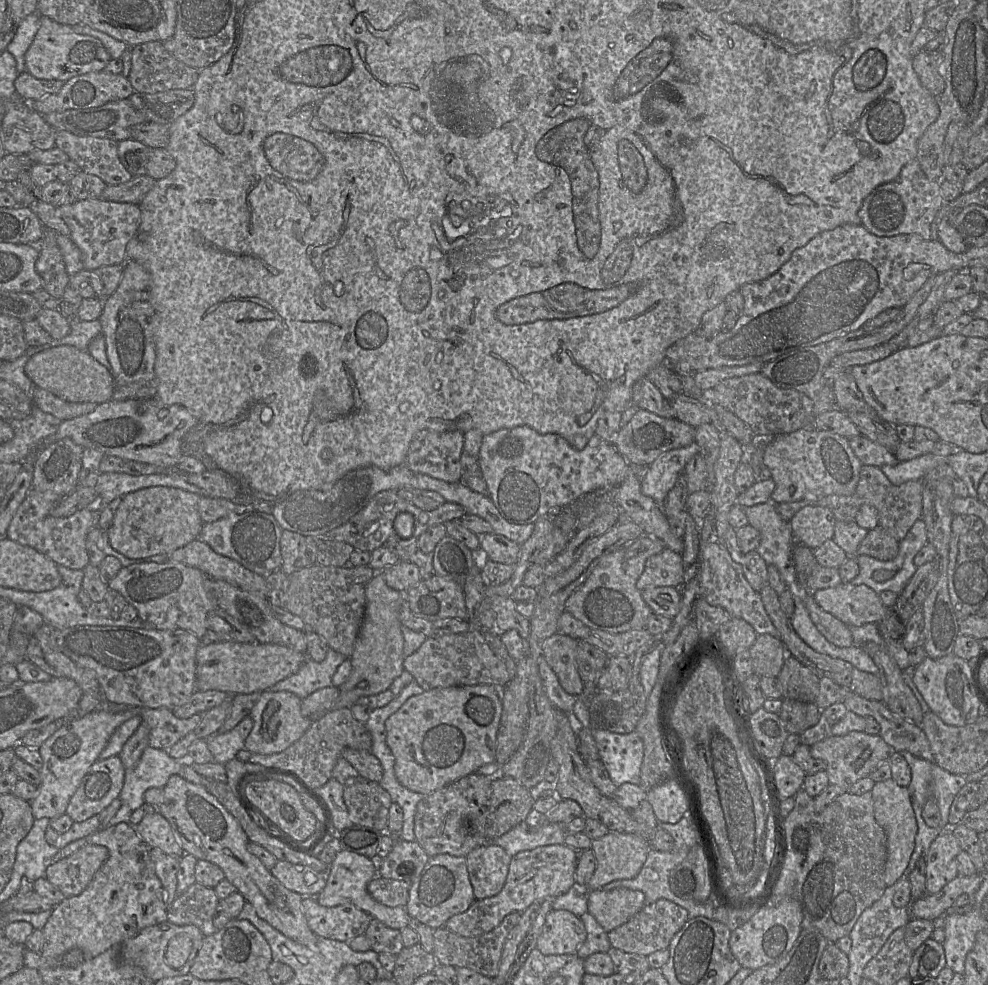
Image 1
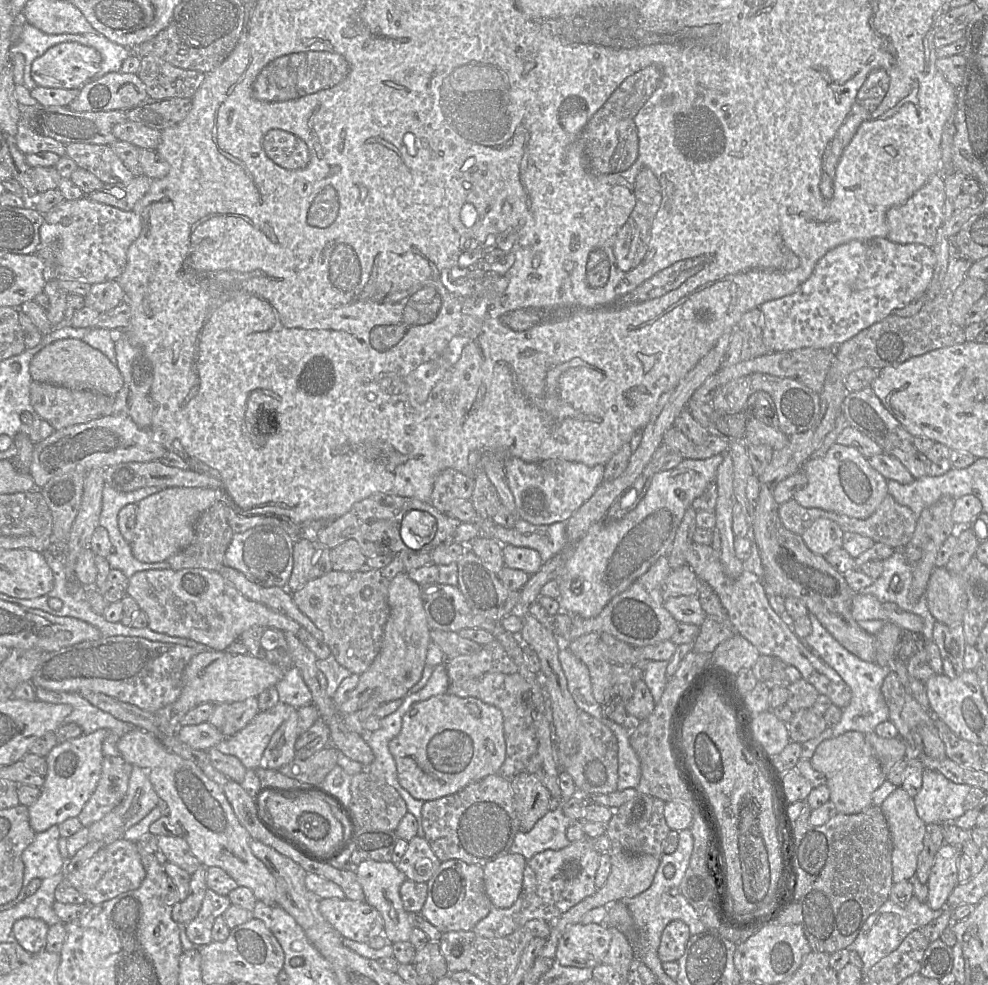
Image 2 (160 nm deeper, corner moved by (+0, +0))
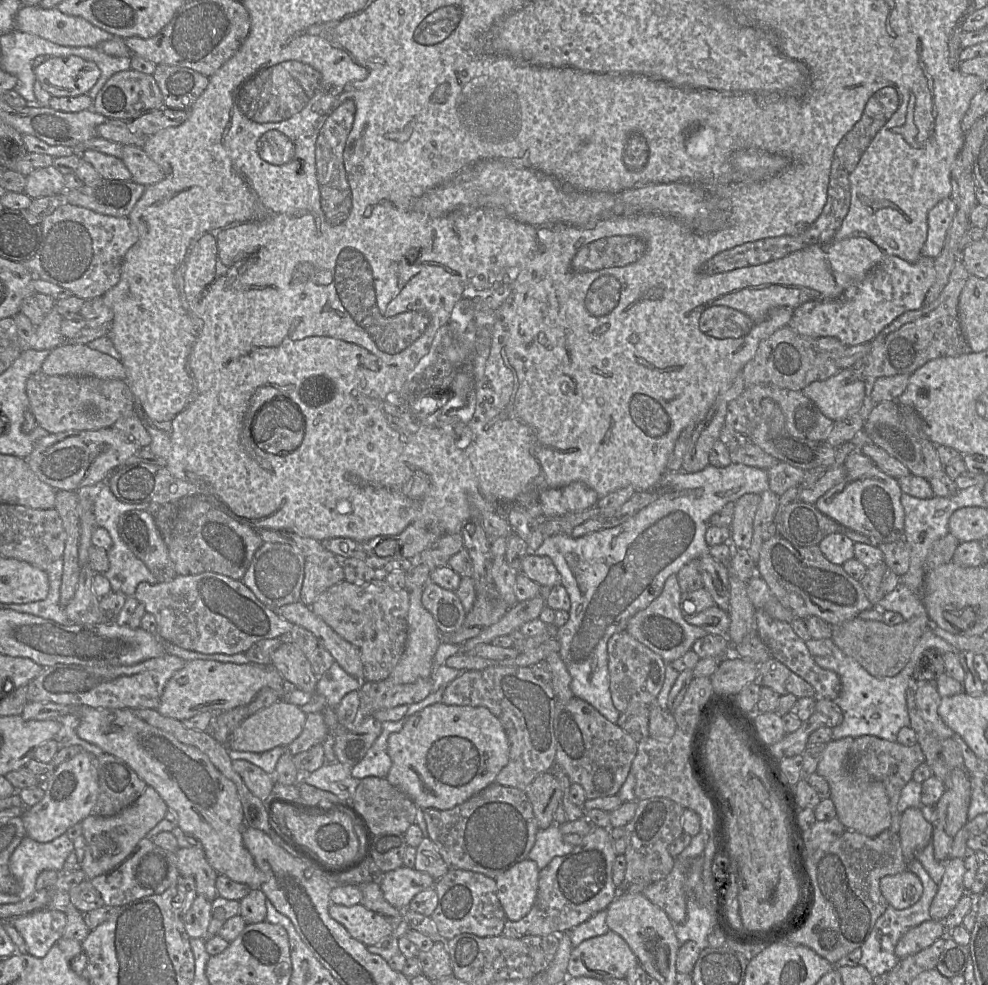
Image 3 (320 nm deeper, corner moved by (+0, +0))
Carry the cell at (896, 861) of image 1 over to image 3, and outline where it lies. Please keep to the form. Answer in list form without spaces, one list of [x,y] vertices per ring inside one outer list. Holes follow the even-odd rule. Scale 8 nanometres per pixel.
[[[909,807],[901,813],[898,835],[906,867],[931,841],[932,832],[932,824],[924,819],[920,808]]]

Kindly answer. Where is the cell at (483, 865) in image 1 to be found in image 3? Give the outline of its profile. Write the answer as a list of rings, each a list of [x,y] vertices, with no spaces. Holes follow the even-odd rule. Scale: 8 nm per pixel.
[[[525,859],[495,881],[497,896],[508,920],[518,921],[531,910],[538,889],[539,867],[530,859]]]

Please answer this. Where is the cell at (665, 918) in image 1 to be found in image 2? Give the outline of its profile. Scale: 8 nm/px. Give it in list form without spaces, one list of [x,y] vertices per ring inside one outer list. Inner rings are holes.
[[[681,920],[671,921],[662,931],[658,957],[662,962],[678,961],[684,954],[691,936],[689,927]]]

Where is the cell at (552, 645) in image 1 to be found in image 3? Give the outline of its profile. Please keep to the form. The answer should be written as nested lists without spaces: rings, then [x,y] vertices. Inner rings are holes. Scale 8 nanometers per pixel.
[[[626,631],[616,633],[609,639],[607,653],[610,692],[615,708],[625,713],[635,706],[654,703],[662,689],[669,663]]]

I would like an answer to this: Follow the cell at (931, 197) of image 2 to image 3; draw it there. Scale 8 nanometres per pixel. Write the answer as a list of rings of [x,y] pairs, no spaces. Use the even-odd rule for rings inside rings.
[[[951,197],[937,203],[928,213],[928,232],[922,247],[922,256],[936,259],[942,252],[947,231],[952,223],[957,206]]]

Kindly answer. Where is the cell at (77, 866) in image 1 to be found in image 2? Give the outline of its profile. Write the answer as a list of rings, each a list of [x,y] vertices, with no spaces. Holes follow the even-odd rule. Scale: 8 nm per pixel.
[[[122,838],[103,846],[79,869],[65,870],[64,880],[77,889],[87,903],[97,905],[127,891],[138,889],[145,876],[146,871],[141,862],[137,844]]]

